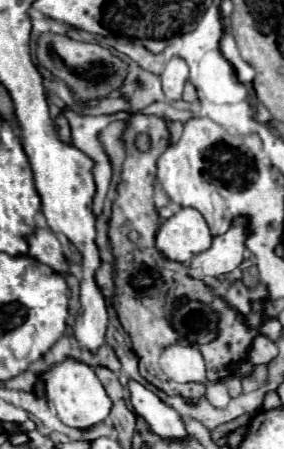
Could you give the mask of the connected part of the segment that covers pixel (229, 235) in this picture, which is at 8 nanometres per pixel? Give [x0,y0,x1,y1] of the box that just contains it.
[191,219,245,277]

